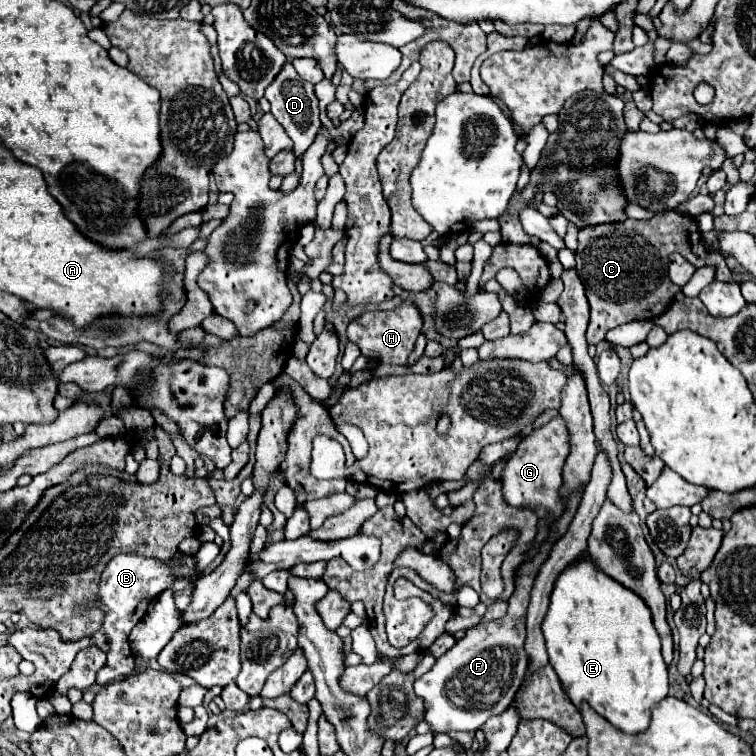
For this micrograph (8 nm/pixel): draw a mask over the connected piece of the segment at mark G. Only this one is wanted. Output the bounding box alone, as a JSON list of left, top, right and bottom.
[502,416,570,518]

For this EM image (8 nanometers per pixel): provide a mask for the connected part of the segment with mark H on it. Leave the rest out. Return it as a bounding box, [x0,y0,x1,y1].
[347,300,422,365]

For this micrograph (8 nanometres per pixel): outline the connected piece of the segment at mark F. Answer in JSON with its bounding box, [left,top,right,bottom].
[414,540,552,734]

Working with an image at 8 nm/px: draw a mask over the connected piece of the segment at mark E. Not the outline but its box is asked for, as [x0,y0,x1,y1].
[542,554,668,734]

